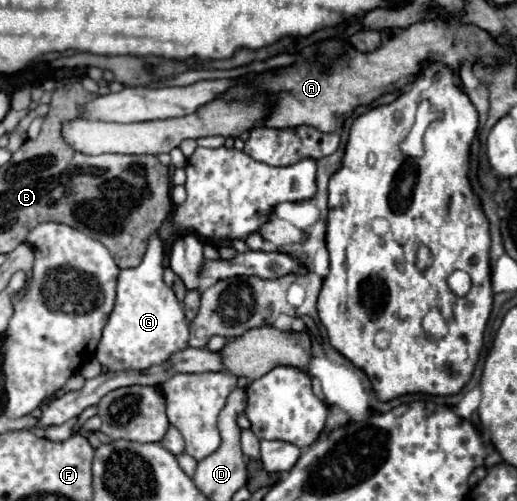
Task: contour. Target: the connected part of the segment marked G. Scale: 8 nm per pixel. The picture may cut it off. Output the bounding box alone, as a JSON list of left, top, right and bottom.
[95,233,189,371]

